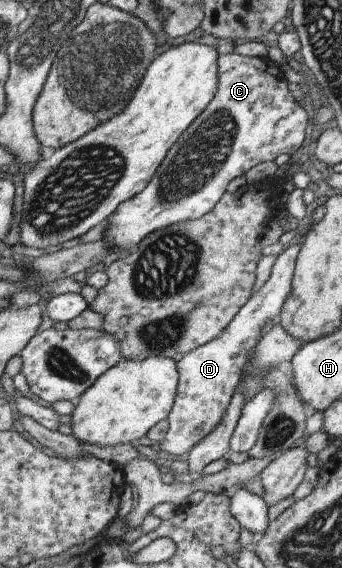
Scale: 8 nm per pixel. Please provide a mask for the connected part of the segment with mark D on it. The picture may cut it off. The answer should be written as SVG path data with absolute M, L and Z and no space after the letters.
M302 243L289 246L276 257L270 278L256 294L251 295L247 304L235 315L221 335L185 353L184 357L176 362L178 391L173 408L167 415L169 429L159 450L165 452L168 460L185 458L192 448L219 424L242 378L247 353L259 342L262 326L269 319L277 319L285 299L292 294L296 258L301 245Z

